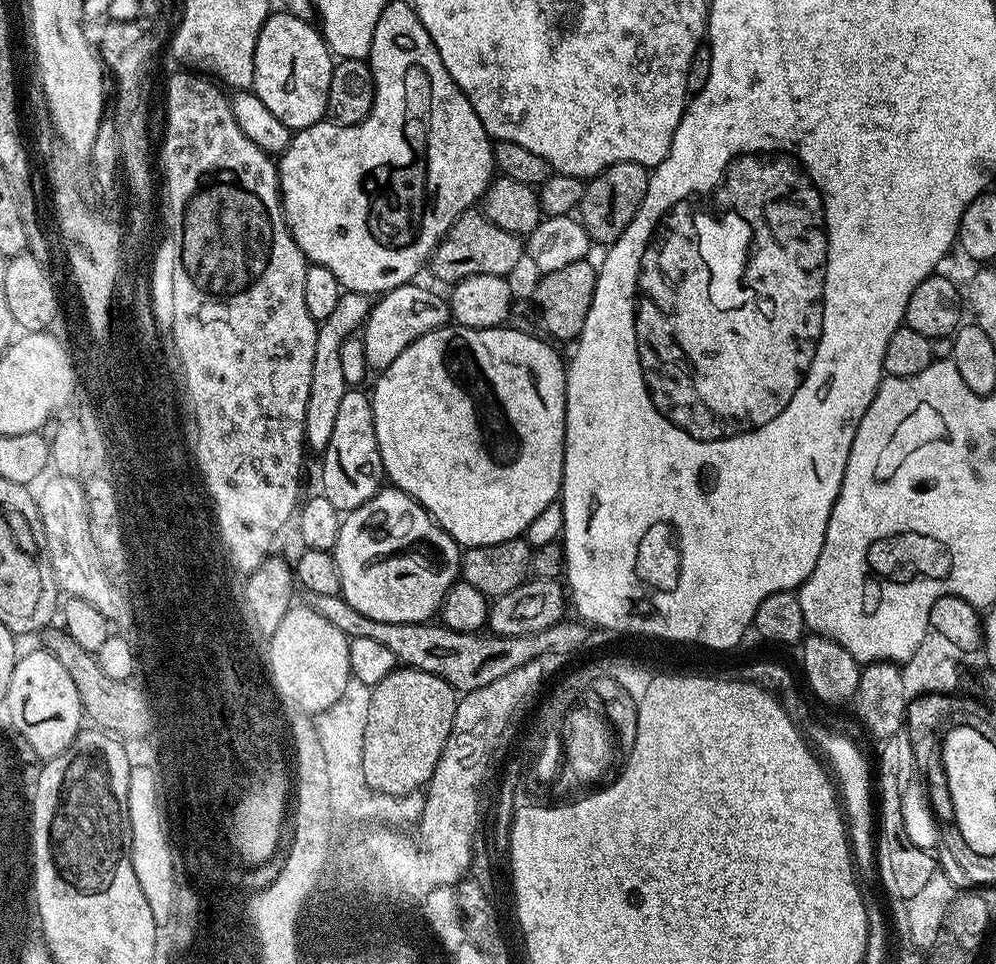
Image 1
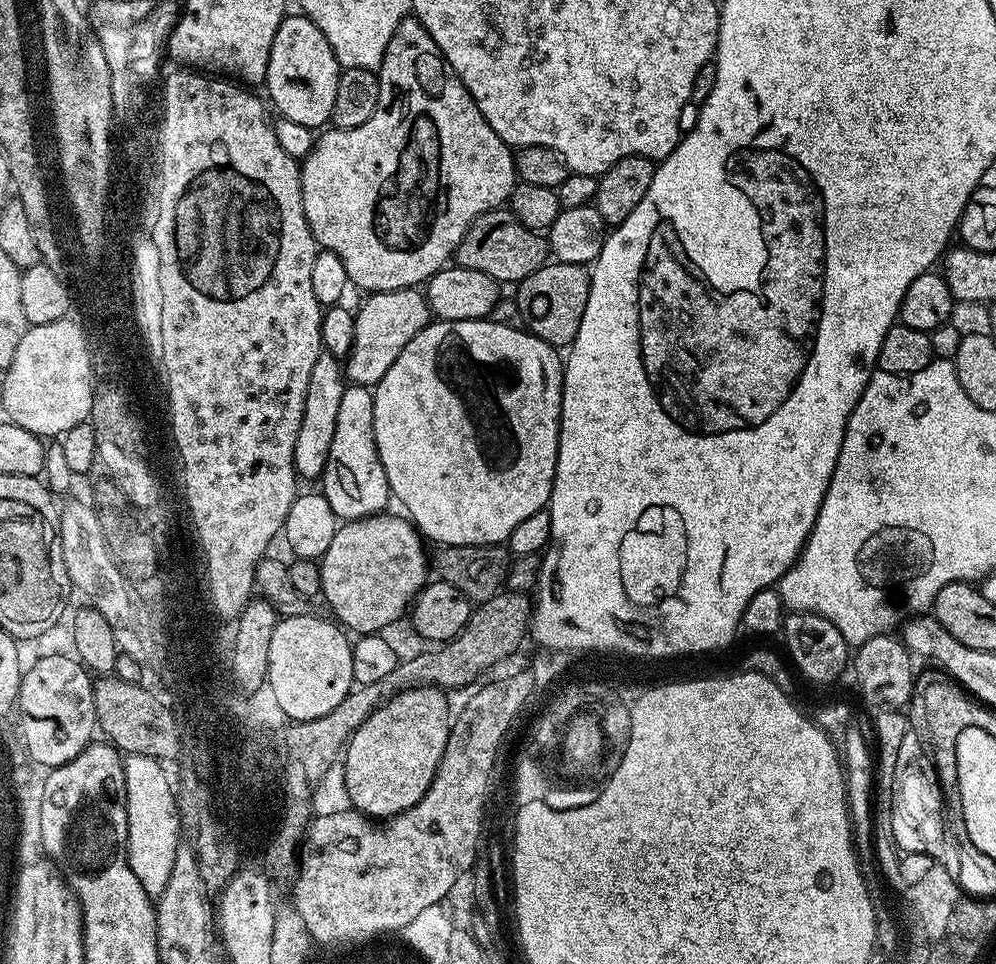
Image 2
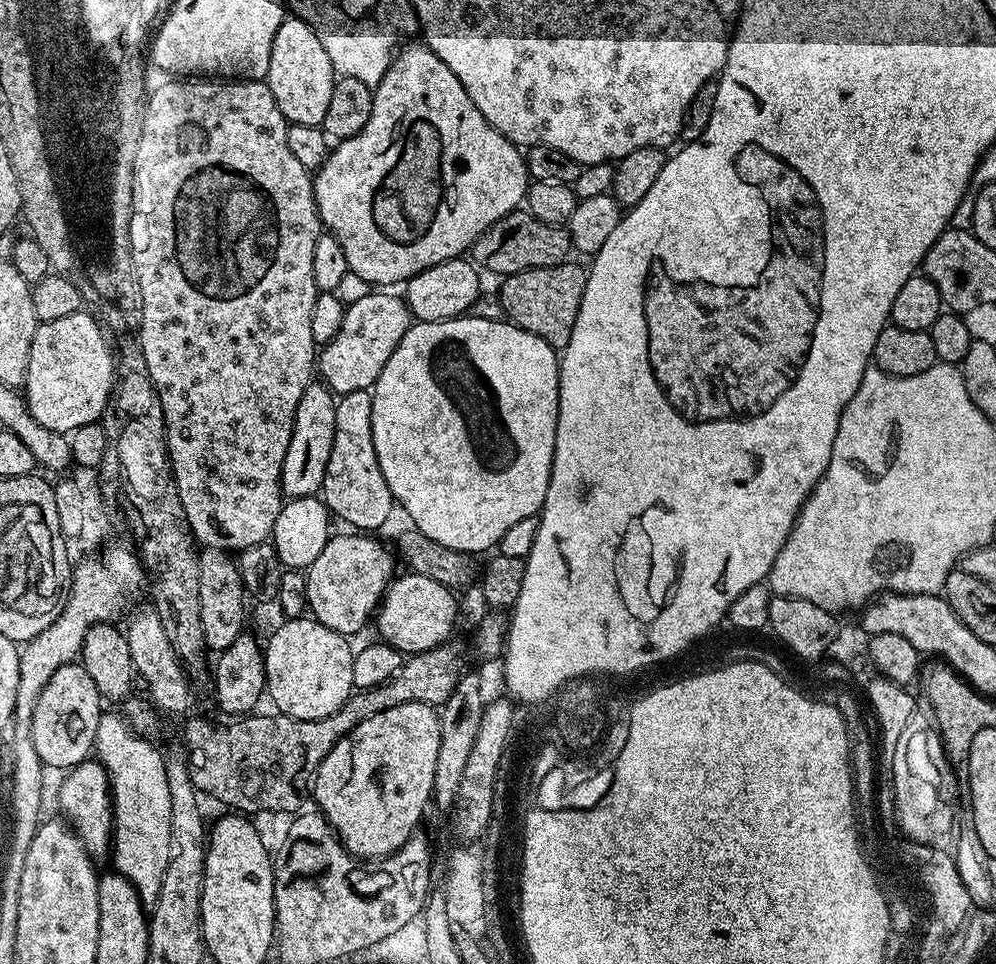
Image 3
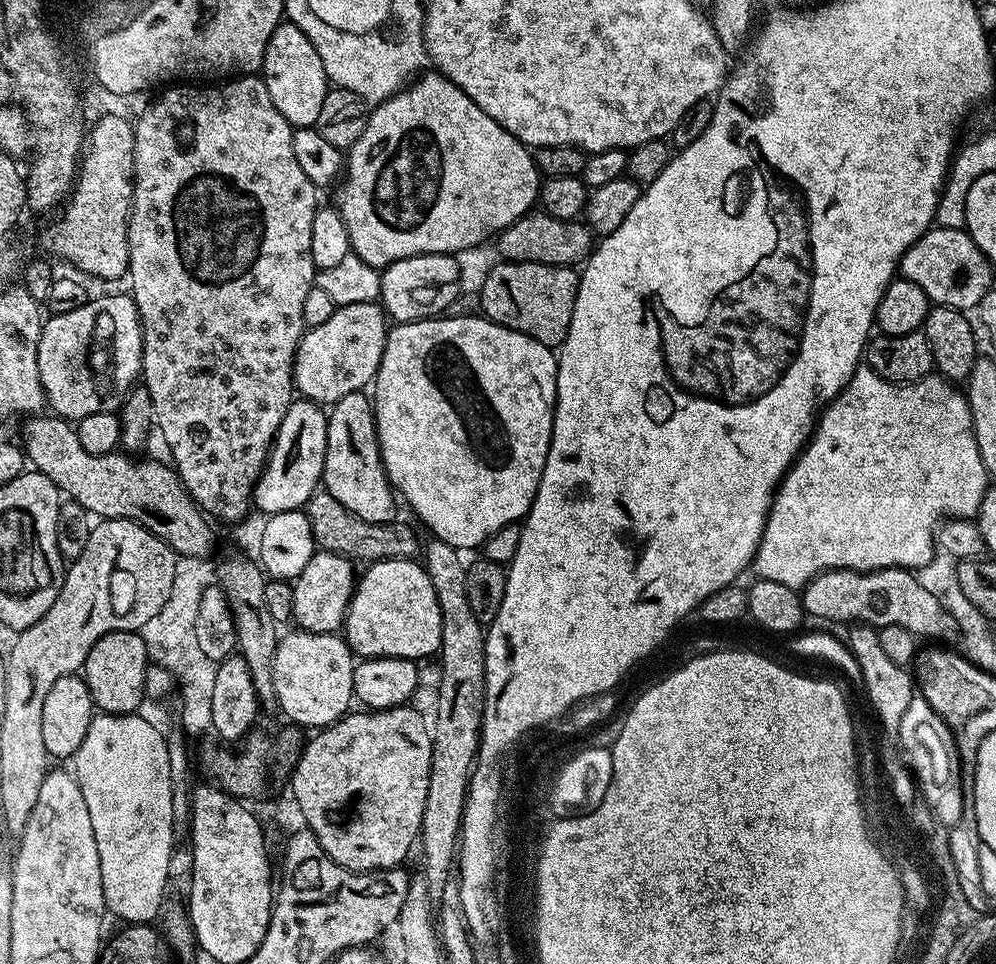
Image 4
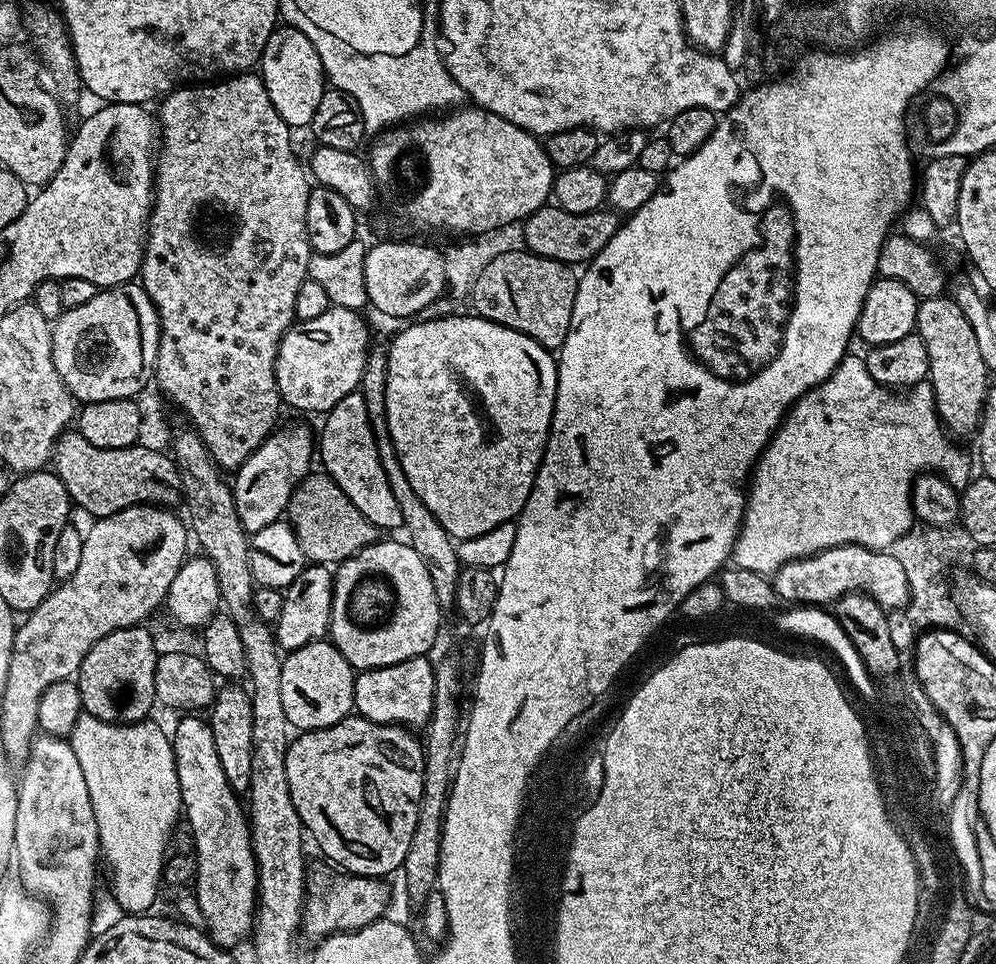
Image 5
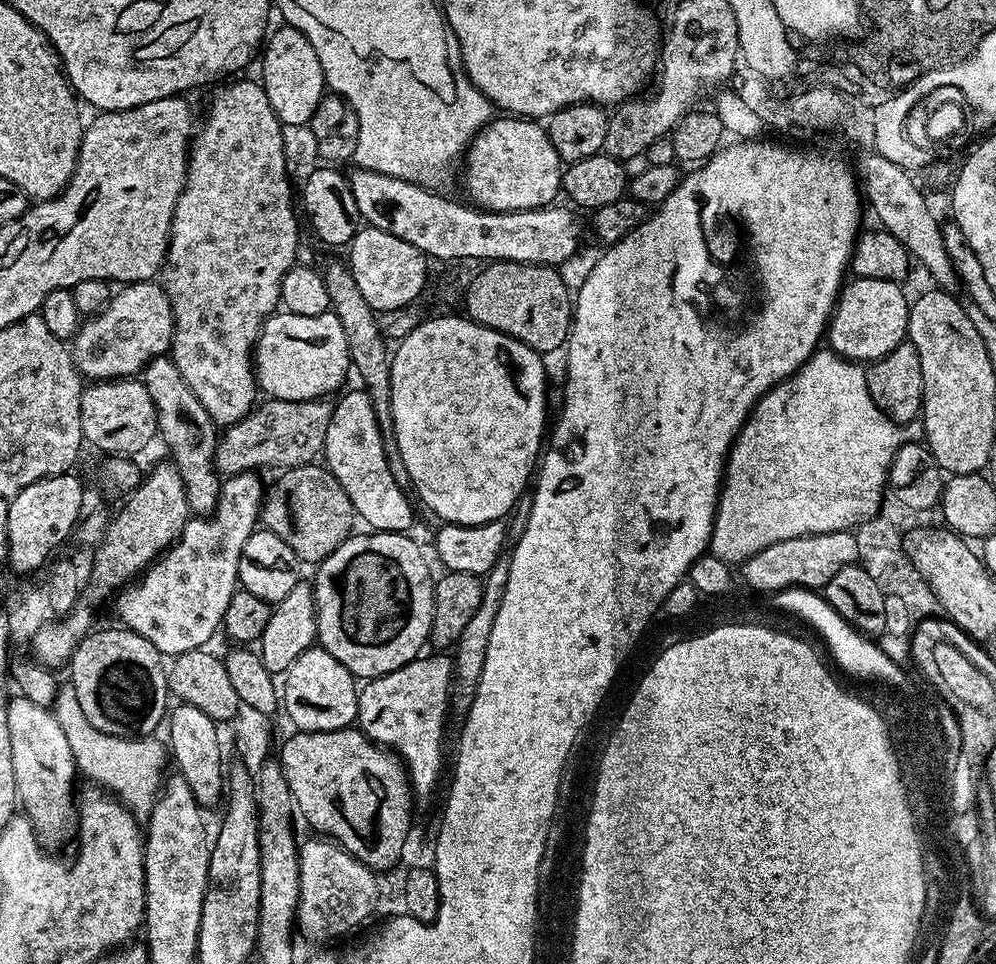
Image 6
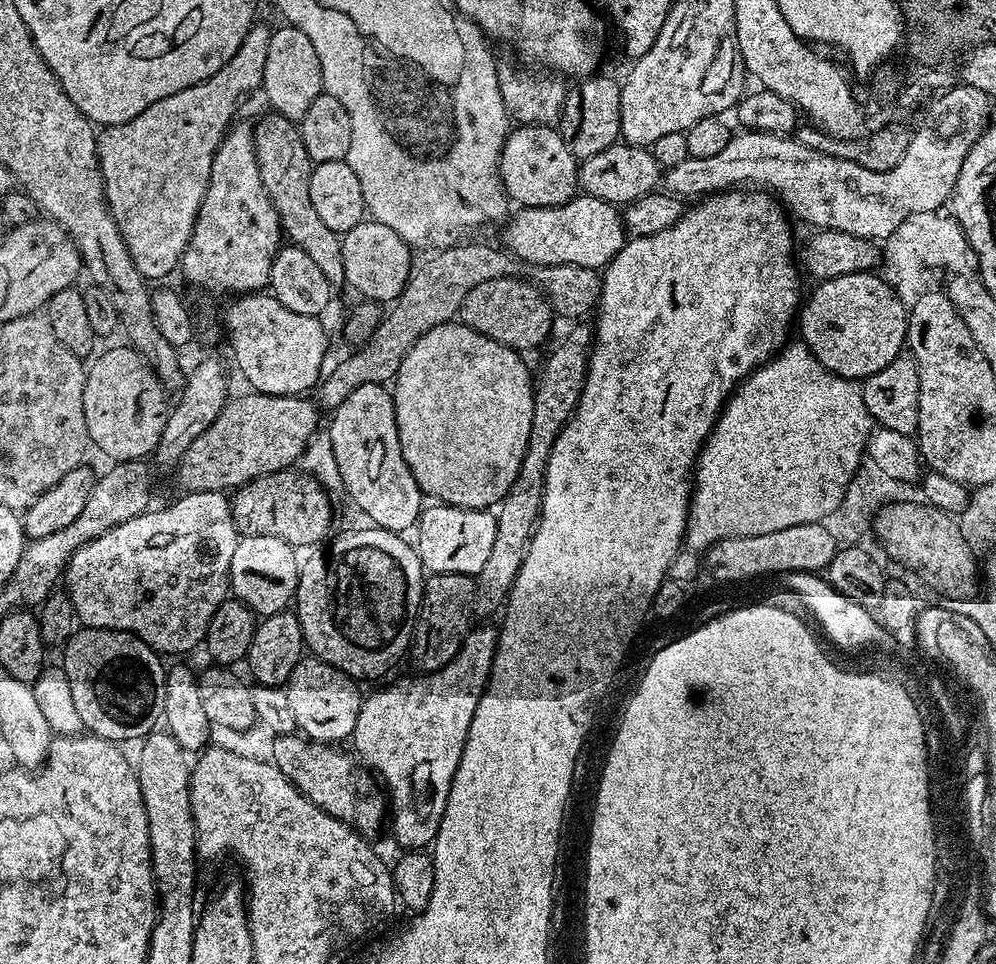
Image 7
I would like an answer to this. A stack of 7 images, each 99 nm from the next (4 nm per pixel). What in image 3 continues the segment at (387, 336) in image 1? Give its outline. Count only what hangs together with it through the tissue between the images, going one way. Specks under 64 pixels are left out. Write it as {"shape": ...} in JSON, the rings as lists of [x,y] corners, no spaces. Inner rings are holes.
{"shape":[[[368,290],[365,296],[349,303],[344,310],[342,326],[333,340],[318,352],[318,376],[333,393],[343,394],[354,390],[368,390],[376,383],[382,366],[390,362],[390,354],[402,342],[414,317],[408,311],[407,299],[391,296],[388,290]]]}

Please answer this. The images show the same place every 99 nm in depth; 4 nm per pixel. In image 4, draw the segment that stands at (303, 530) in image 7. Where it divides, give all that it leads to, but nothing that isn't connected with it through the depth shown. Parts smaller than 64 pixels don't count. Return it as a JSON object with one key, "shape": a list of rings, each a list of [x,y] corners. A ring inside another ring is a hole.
{"shape":[[[317,490],[308,499],[306,511],[310,530],[314,534],[317,545],[323,551],[344,556],[347,560],[353,562],[406,560],[415,557],[421,551],[422,540],[416,537],[414,529],[407,528],[404,524],[396,524],[397,522],[387,524],[366,522],[358,518],[358,514],[350,514],[350,510],[346,510],[346,506],[342,506],[342,502],[338,502],[338,498],[334,498],[329,492]]]}

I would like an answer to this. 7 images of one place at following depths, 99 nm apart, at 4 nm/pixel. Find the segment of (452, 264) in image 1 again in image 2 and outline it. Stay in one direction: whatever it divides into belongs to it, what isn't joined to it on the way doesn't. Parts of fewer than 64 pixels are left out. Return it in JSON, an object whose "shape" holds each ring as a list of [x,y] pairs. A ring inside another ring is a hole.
{"shape":[[[497,210],[482,214],[468,227],[462,242],[456,247],[454,260],[459,267],[478,270],[491,280],[512,286],[534,274],[549,256],[548,241],[541,233],[530,230],[511,210]]]}

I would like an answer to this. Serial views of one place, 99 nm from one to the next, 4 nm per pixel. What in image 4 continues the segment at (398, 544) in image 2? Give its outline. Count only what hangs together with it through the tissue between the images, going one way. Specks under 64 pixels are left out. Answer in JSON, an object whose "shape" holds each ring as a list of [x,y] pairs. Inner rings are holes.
{"shape":[[[317,550],[306,562],[306,570],[298,574],[292,584],[294,594],[294,610],[292,620],[297,629],[306,632],[339,633],[344,626],[344,613],[348,611],[348,604],[352,601],[352,592],[356,588],[358,579],[354,571],[353,561],[347,560],[333,552]]]}

